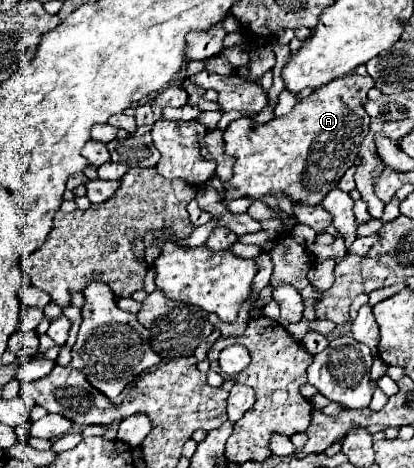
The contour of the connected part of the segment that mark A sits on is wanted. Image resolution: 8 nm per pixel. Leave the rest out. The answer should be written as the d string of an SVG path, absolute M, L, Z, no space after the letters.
M347 75L315 89L283 117L259 125L249 117L231 121L223 133L223 141L225 153L235 157L235 165L233 177L223 183L225 201L243 195L259 199L265 193L285 193L291 201L319 205L357 159L359 145L371 123L363 107L369 89L373 89L371 75Z

